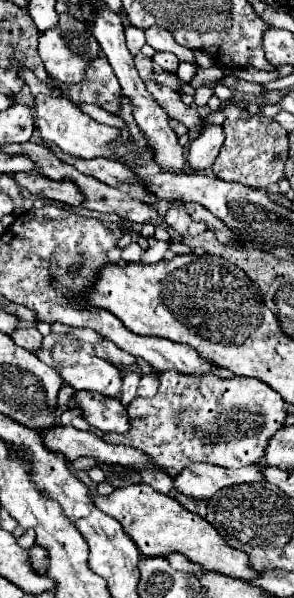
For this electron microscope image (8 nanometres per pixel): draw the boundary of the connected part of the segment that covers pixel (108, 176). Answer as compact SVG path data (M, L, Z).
M46 144L60 160L72 164L74 168L78 168L82 174L94 176L100 182L118 188L120 192L148 204L152 210L156 210L160 216L164 216L170 210L170 200L158 200L158 196L150 196L150 192L146 192L146 188L138 188L138 180L134 180L134 170L122 166L116 160L108 160L108 158L92 158L92 160L84 160L84 158L74 158L68 156L64 152L60 152L58 148Z

